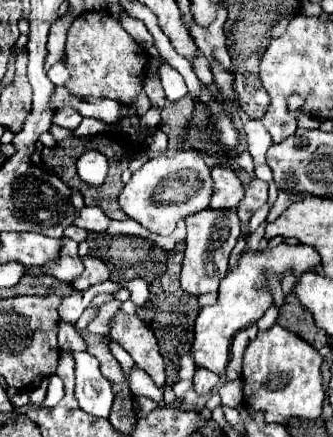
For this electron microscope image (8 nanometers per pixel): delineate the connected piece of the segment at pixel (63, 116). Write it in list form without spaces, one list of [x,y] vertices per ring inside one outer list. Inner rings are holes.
[[[60,108],[60,110],[54,112],[52,124],[68,128],[68,130],[76,130],[78,124],[80,124],[80,120],[82,120],[82,116],[74,108]]]

